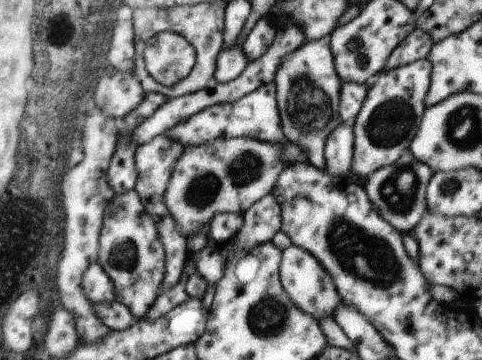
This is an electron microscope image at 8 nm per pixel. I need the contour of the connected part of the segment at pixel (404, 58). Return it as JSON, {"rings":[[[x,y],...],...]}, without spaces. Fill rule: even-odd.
{"rings":[[[413,30],[409,36],[405,36],[403,42],[399,42],[399,46],[395,46],[395,50],[389,54],[383,72],[391,72],[395,68],[407,66],[411,62],[423,60],[429,56],[429,50],[433,46],[431,36],[427,36],[423,30]]]}

